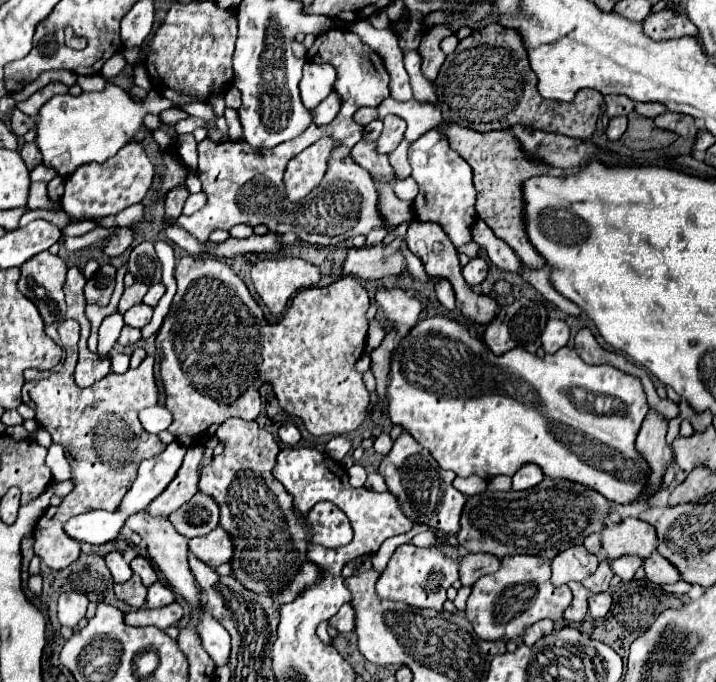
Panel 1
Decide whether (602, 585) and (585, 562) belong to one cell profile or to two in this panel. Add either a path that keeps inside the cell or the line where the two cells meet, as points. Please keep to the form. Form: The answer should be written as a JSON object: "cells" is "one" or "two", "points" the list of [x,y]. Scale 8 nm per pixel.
{"cells":"two","points":[[582,582],[585,579],[587,579],[587,577],[590,577],[591,575],[593,575],[593,573],[595,573],[597,567],[599,566],[600,559]]}

